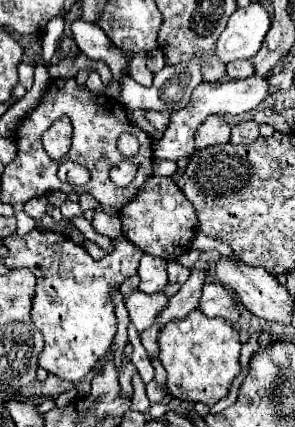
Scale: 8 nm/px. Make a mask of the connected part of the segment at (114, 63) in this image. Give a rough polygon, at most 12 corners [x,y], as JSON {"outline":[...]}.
{"outline":[[72,22],[72,38],[84,56],[108,62],[114,80],[106,94],[118,98],[128,58],[96,24]]}

